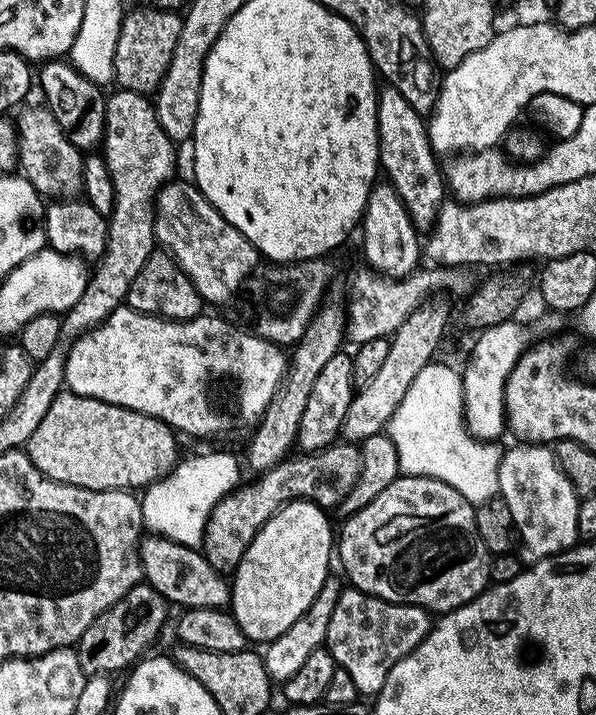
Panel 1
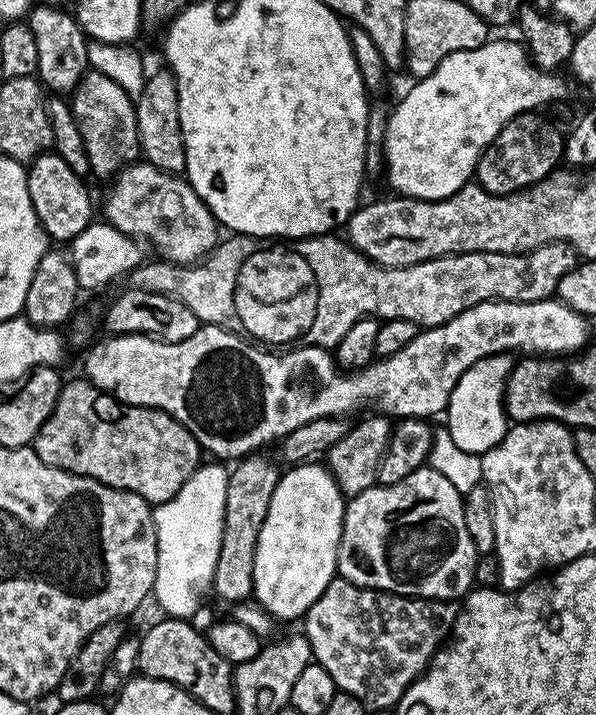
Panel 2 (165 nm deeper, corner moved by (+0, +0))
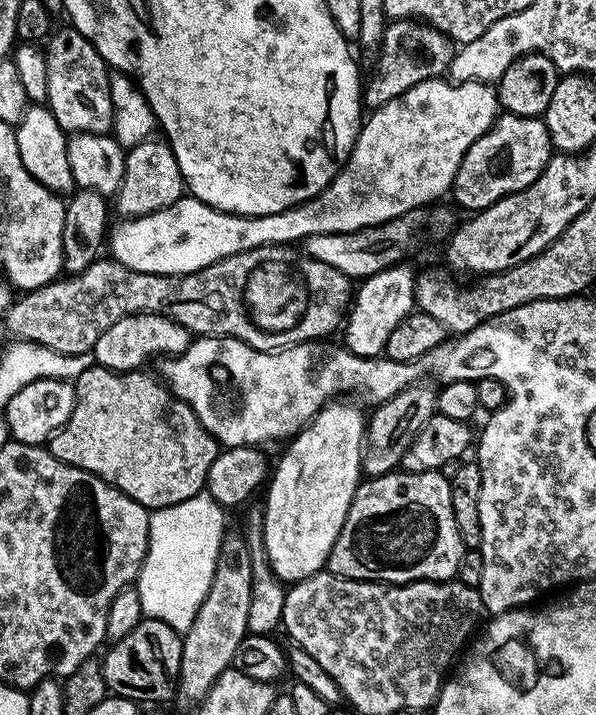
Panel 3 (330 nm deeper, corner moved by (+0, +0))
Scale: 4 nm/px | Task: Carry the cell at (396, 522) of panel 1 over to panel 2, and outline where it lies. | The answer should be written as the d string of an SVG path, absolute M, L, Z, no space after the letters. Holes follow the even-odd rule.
M425 466L402 482L376 484L351 497L344 506L344 525L336 567L343 579L363 588L417 596L420 600L459 601L476 584L477 550L462 518L462 493L438 470Z

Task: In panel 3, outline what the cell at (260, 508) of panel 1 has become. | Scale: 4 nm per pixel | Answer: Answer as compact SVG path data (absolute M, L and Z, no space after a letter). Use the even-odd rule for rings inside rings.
M428 382L414 383L406 390L402 390L394 398L375 405L371 409L372 416L370 412L366 420L366 431L364 434L362 472L365 477L385 476L386 474L397 471L403 465L406 458L406 450L410 450L410 442L414 442L414 438L418 438L418 430L422 430L422 426L426 426L426 422L430 422L430 418L437 415L436 398L438 392L435 387L432 389L431 386L433 387Z

